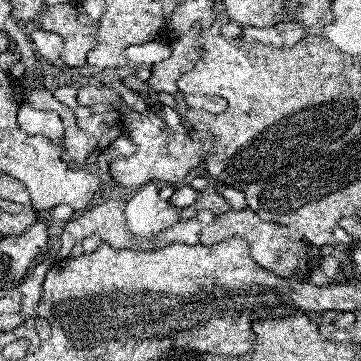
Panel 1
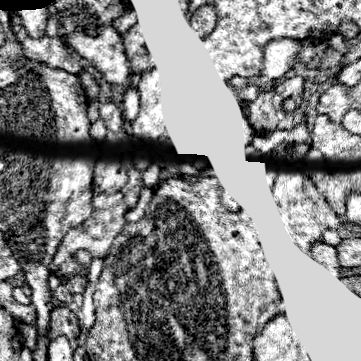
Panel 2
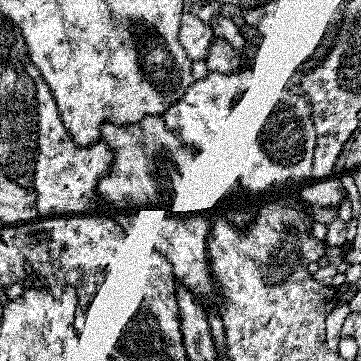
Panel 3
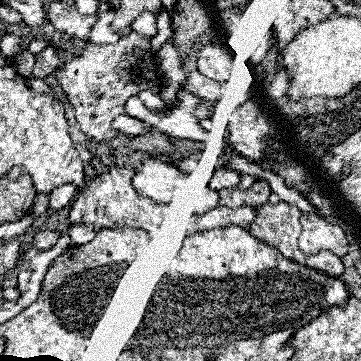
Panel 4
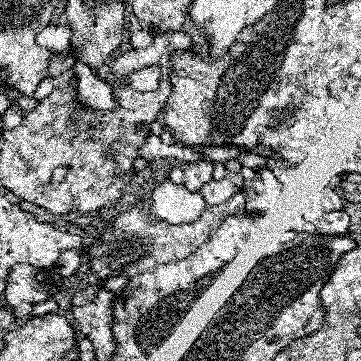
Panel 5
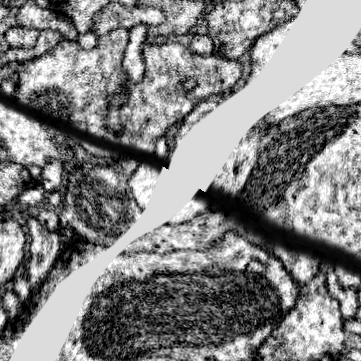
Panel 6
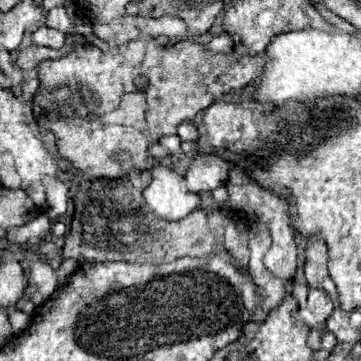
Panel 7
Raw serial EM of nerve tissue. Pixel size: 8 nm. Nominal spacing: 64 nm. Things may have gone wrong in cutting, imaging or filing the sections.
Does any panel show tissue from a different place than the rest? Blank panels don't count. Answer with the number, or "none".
3

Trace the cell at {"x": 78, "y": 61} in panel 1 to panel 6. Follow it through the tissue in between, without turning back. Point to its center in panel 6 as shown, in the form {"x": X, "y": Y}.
{"x": 18, "y": 37}

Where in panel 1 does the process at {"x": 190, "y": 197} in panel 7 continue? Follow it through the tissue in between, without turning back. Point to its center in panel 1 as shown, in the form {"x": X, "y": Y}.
{"x": 149, "y": 218}

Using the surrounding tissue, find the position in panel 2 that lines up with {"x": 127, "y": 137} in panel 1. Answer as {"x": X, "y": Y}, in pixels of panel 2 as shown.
{"x": 251, "y": 138}

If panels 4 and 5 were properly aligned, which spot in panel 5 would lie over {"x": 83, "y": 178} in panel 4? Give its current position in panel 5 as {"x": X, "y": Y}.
{"x": 90, "y": 239}

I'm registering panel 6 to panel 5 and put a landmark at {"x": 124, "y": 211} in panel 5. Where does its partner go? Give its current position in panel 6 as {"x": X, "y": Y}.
{"x": 109, "y": 170}

